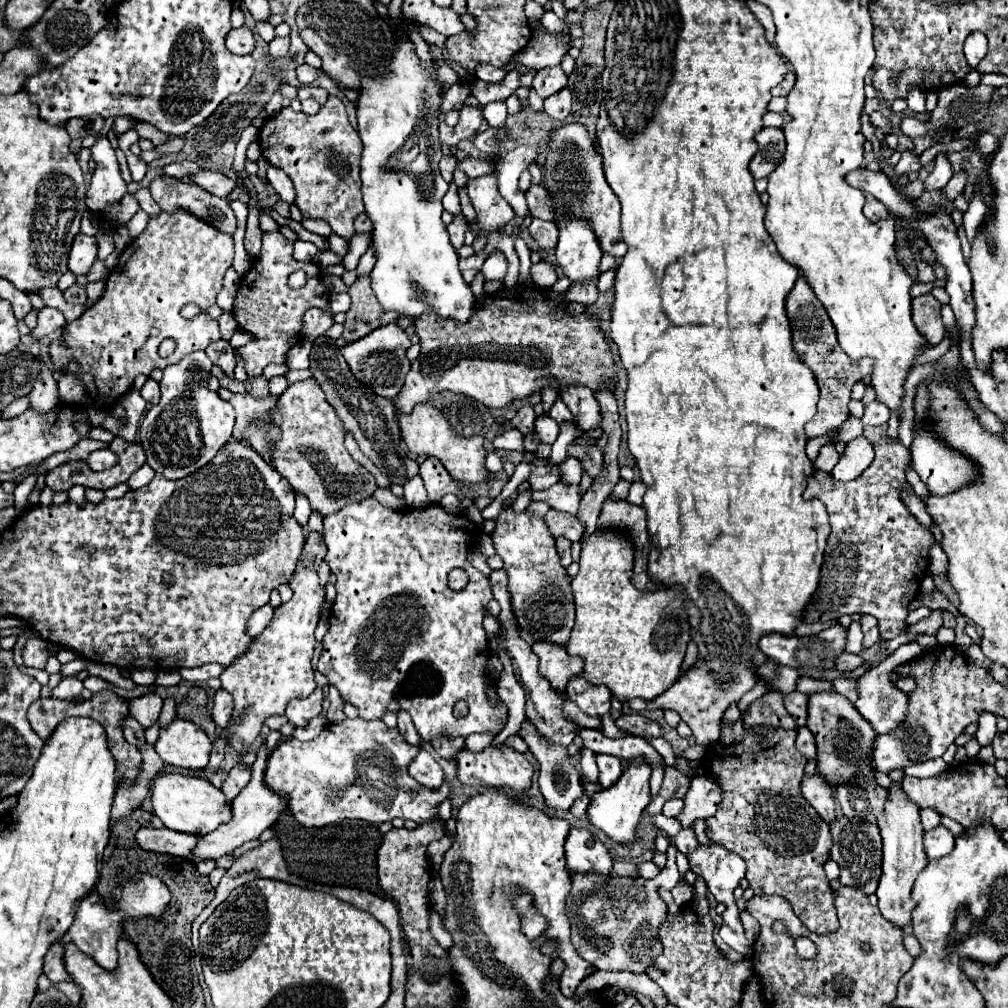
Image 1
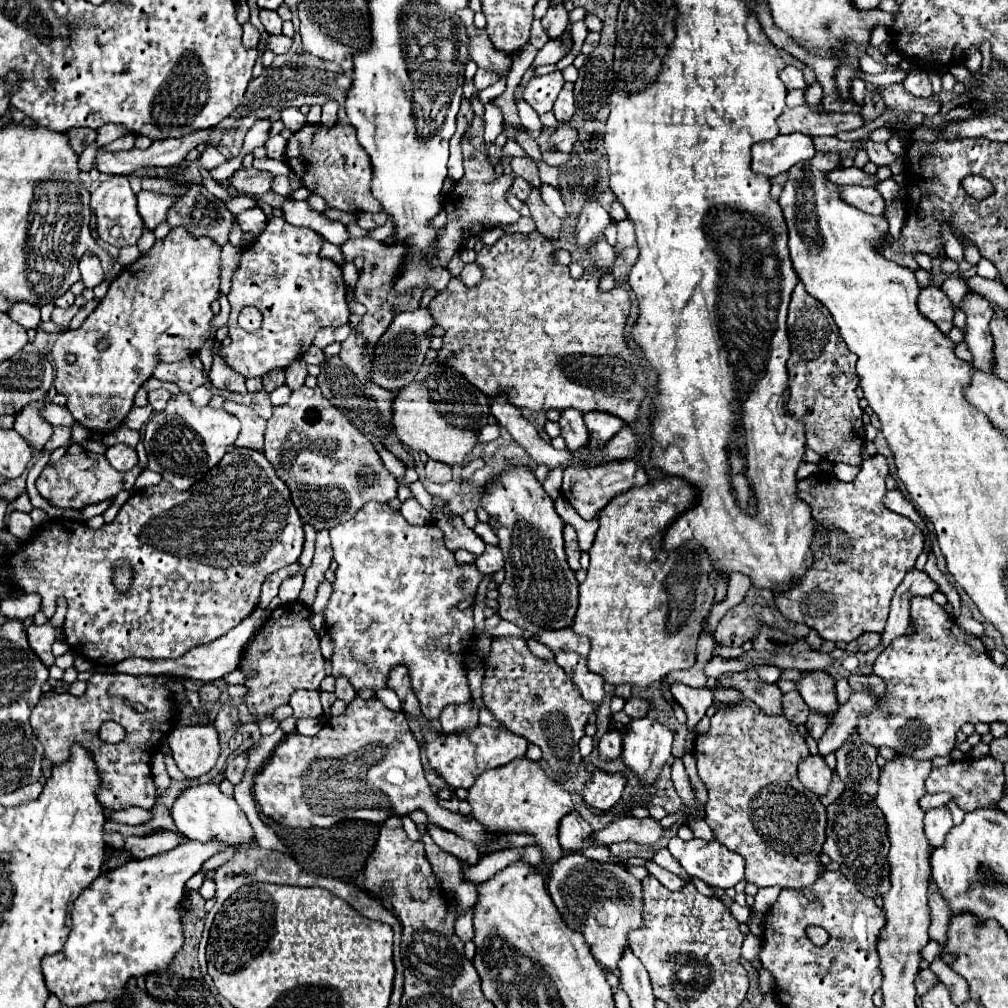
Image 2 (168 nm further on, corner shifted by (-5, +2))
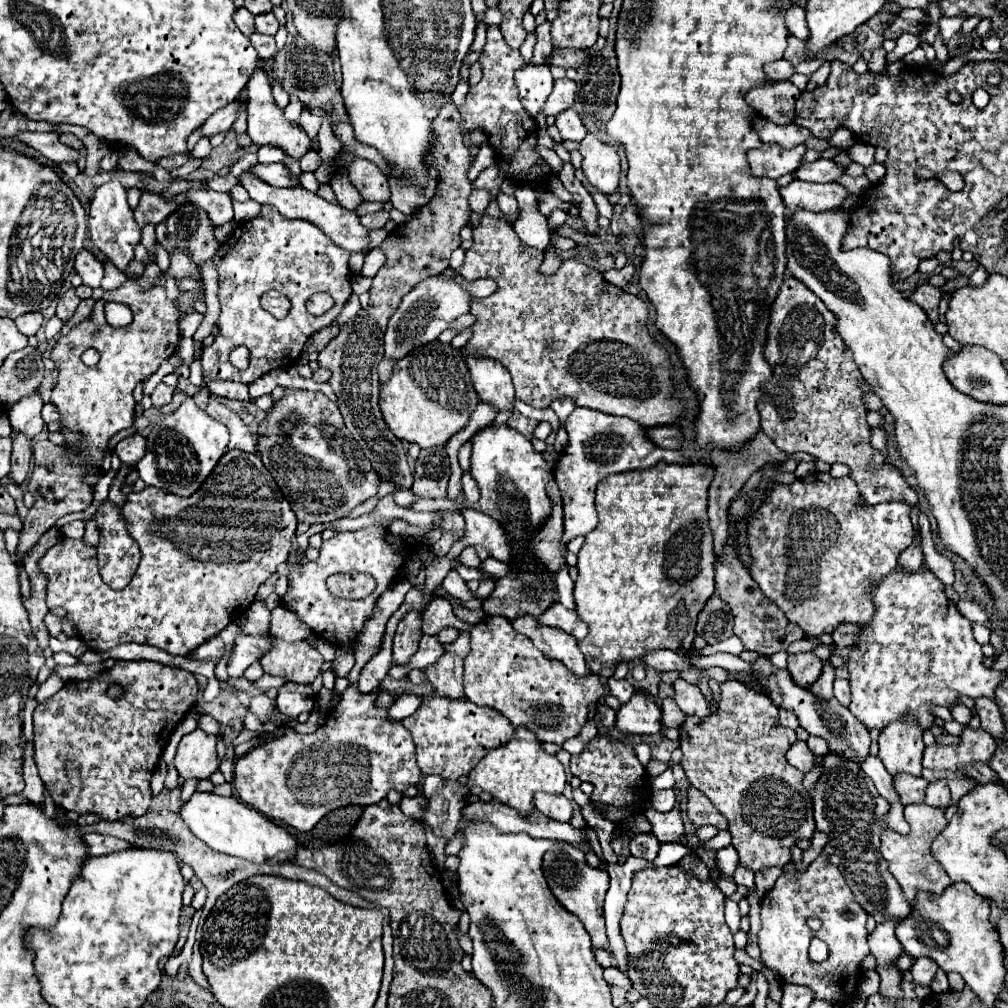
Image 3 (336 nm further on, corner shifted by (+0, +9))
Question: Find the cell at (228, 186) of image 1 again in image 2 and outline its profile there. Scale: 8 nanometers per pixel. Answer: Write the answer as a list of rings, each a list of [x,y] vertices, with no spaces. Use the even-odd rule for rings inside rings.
[[[239,169],[231,179],[231,191],[233,195],[249,195],[249,197],[259,197],[265,191],[271,189],[273,175],[269,171],[257,171],[257,169]]]

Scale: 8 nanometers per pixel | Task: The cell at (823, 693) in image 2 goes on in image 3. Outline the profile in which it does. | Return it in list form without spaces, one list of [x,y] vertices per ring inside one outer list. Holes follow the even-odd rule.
[[[798,652],[788,656],[788,672],[802,688],[810,688],[822,674],[822,660],[814,652]]]

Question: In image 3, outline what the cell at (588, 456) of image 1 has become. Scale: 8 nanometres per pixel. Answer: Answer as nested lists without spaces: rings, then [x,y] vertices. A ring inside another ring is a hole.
[[[560,398],[560,400],[554,400],[554,402],[550,404],[550,408],[558,414],[560,422],[564,424],[564,420],[572,414],[572,410],[574,410],[576,406],[574,406],[574,402],[572,402],[572,400],[568,400],[568,398]]]

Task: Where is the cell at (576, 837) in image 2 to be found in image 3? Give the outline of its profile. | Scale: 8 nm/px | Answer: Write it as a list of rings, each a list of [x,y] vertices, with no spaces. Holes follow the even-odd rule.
[[[536,792],[534,806],[542,814],[546,814],[548,818],[558,820],[558,822],[570,822],[570,818],[572,818],[572,804],[562,794],[552,796],[548,792]]]

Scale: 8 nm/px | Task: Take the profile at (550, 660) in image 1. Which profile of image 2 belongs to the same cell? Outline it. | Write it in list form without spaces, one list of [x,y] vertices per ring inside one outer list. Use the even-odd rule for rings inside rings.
[[[571,627],[561,631],[545,631],[539,635],[539,641],[551,651],[573,651],[583,657],[589,653],[589,639],[575,635]]]

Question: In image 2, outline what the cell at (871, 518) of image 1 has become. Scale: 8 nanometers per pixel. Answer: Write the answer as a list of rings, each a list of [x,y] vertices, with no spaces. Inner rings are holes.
[[[875,455],[875,457],[867,457],[867,459],[861,463],[861,471],[859,471],[859,475],[855,477],[855,481],[851,481],[851,483],[841,483],[841,481],[839,481],[837,477],[833,477],[831,473],[817,473],[817,475],[811,475],[811,477],[799,481],[799,485],[797,485],[799,497],[805,499],[805,501],[811,505],[813,517],[815,517],[817,523],[819,523],[819,531],[817,531],[817,535],[813,537],[815,561],[813,561],[813,567],[807,571],[807,575],[805,575],[799,583],[795,583],[785,595],[777,597],[777,607],[779,607],[779,611],[781,611],[789,621],[793,621],[793,623],[803,623],[803,625],[815,629],[815,631],[817,631],[823,639],[827,639],[827,641],[835,641],[835,643],[837,643],[837,641],[847,641],[847,643],[849,643],[849,641],[857,639],[861,633],[865,633],[865,631],[877,631],[877,633],[885,631],[885,623],[887,623],[887,617],[889,617],[891,597],[893,597],[895,589],[901,585],[901,579],[909,573],[909,569],[915,567],[917,557],[923,553],[923,541],[925,541],[925,539],[923,539],[921,531],[917,531],[917,525],[915,525],[911,519],[905,519],[903,515],[897,515],[895,511],[889,511],[889,509],[885,507],[885,503],[883,503],[885,491],[887,491],[887,485],[885,485],[887,475],[889,475],[887,459],[885,459],[883,455]]]

